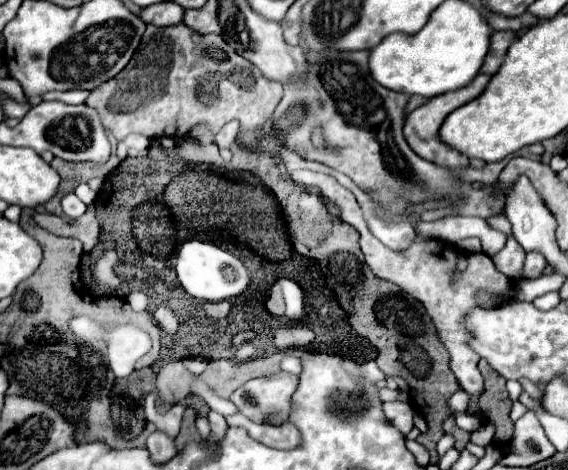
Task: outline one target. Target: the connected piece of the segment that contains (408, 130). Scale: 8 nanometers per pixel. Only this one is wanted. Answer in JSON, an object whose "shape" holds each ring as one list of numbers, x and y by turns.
{"shape":[[477,74,477,76,471,80,471,84,467,84,465,88,459,88,459,90,455,90,455,92,445,92,443,96,435,96,435,98,431,98,429,102,425,102,423,106,419,106,417,110,413,110,413,112,405,118,405,126,403,126,403,134,405,134,407,144,409,144,421,158,431,160,431,162,437,164,437,166,452,169,469,166,469,160,467,160,465,156,459,156,459,152,455,152,455,150,451,150,449,146,445,146,443,142,439,142,439,126,443,124,445,116,451,114,455,108,459,108,459,106,471,102,473,98,477,98,477,96,485,90,489,78,491,78,491,76,487,76,487,74]]}

